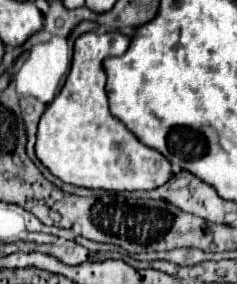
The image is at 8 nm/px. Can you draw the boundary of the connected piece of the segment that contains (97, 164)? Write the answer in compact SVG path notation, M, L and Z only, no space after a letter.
M120 31L86 33L74 43L72 69L58 97L38 123L36 157L64 183L106 191L148 191L172 177L170 161L156 149L142 145L108 109L104 59L122 55L130 37Z

